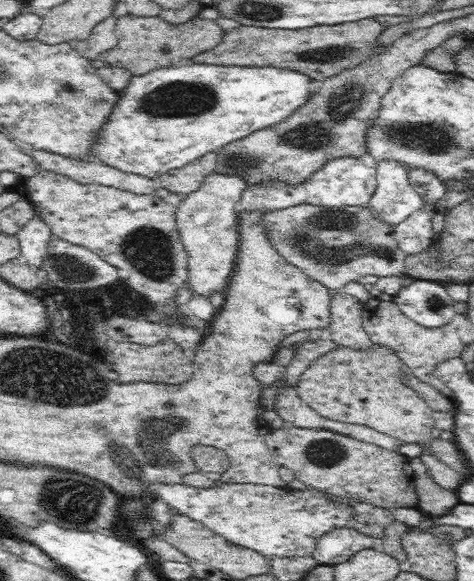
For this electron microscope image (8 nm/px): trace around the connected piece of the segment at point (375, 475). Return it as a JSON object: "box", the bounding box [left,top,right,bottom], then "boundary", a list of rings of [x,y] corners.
{"box":[266,427,417,510],"boundary":[[[282,427],[266,433],[266,443],[270,447],[273,460],[280,466],[286,466],[294,472],[294,478],[307,487],[318,489],[326,494],[354,496],[378,508],[393,510],[396,508],[415,508],[417,498],[413,491],[413,473],[406,457],[393,453],[377,445],[364,443],[344,435],[326,430]]]}

